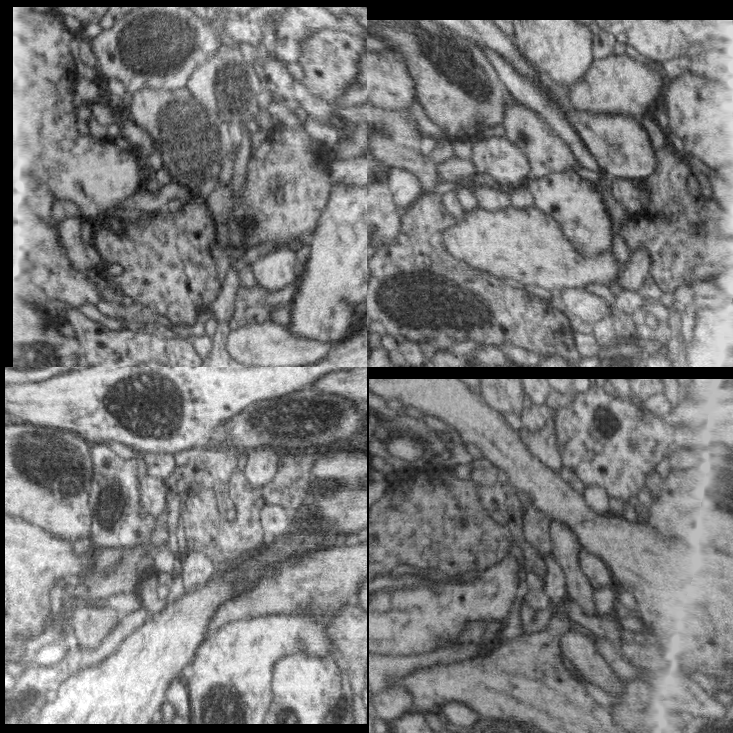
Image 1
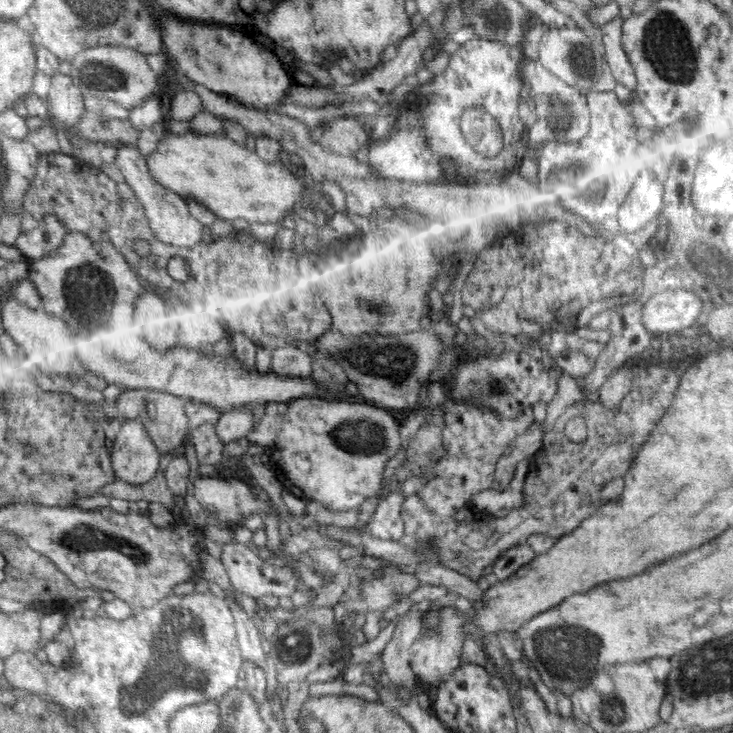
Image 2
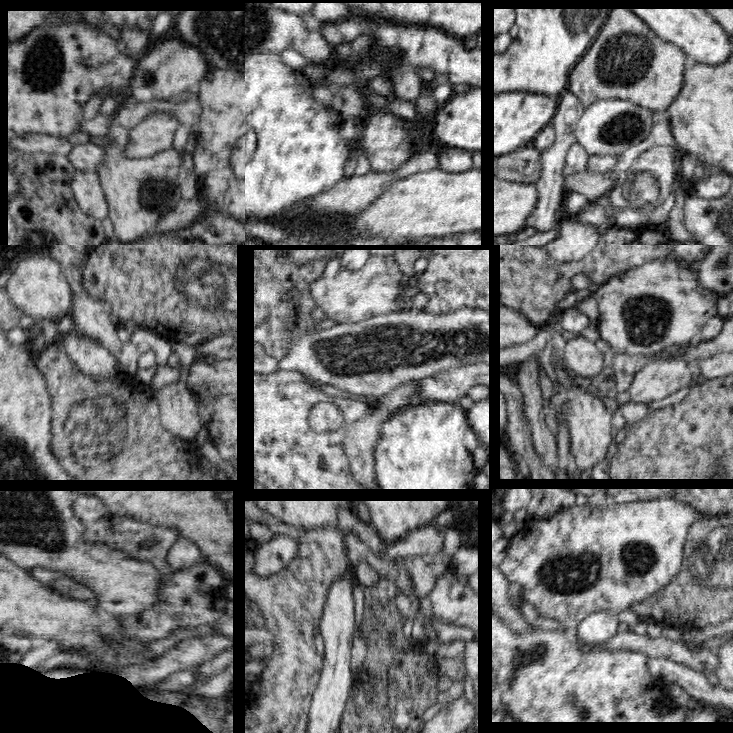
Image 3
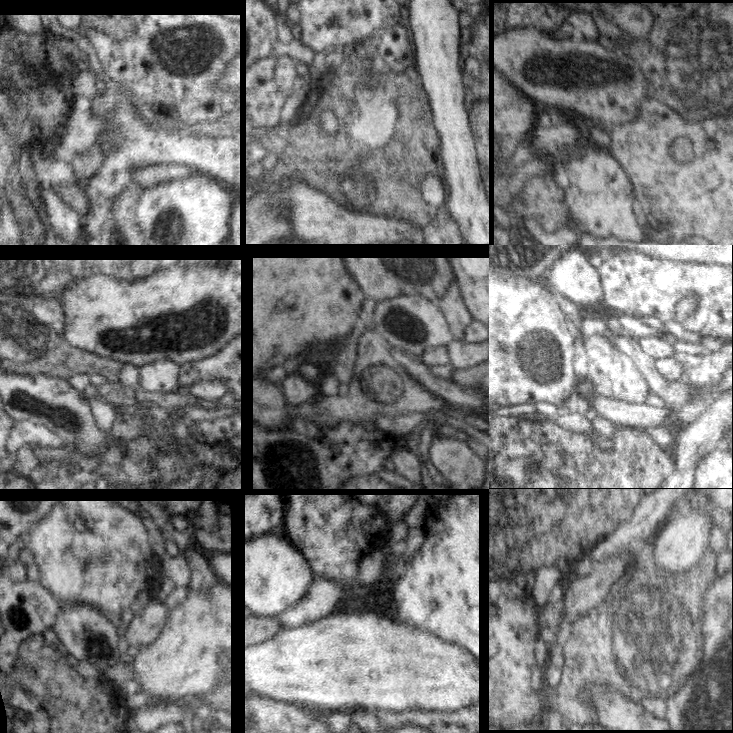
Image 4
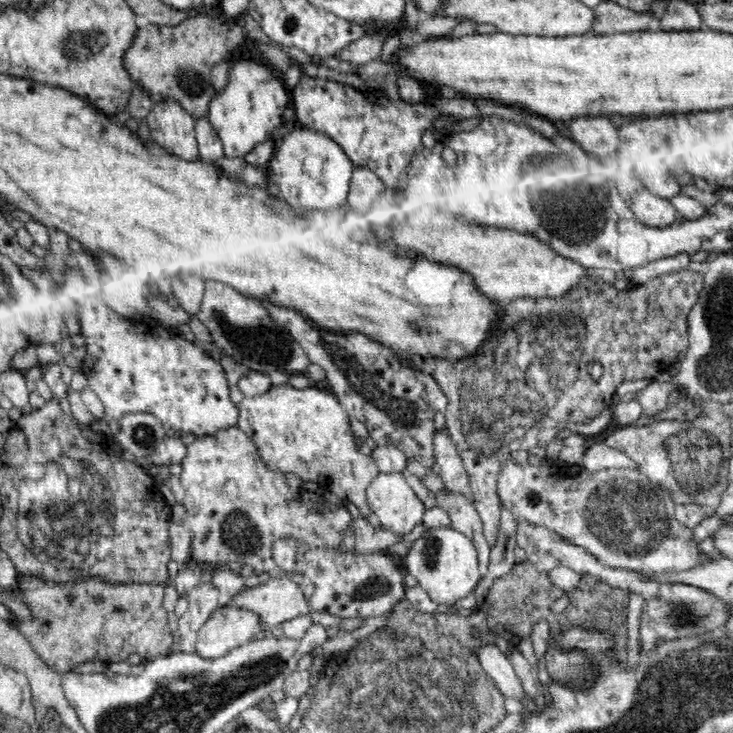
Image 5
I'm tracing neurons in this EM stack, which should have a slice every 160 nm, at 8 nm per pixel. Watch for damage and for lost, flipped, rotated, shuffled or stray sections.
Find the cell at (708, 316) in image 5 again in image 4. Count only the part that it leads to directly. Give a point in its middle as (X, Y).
(685, 538)

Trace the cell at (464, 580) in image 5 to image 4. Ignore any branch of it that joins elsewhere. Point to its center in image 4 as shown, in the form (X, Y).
(437, 33)

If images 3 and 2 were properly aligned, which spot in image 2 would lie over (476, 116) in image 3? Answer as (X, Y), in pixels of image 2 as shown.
(259, 79)

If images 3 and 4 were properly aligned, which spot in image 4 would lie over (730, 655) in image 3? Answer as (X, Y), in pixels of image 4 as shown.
(20, 415)

